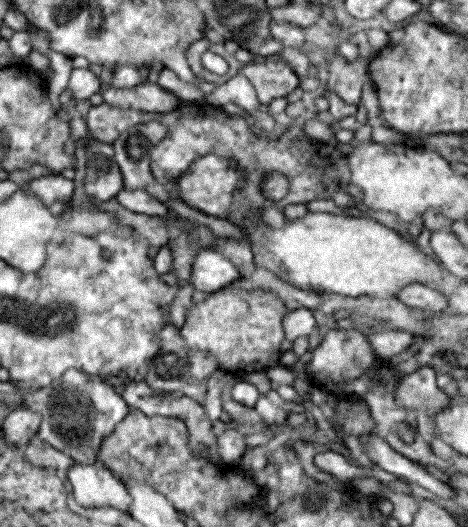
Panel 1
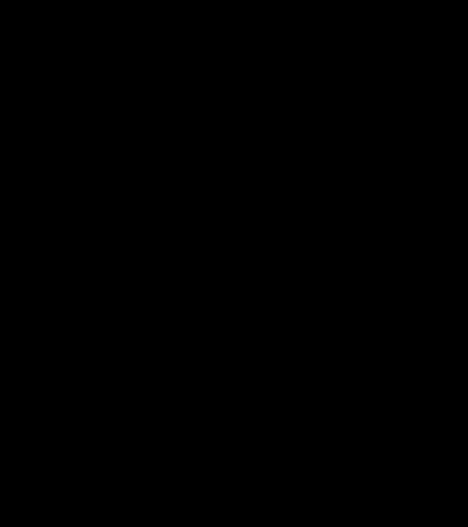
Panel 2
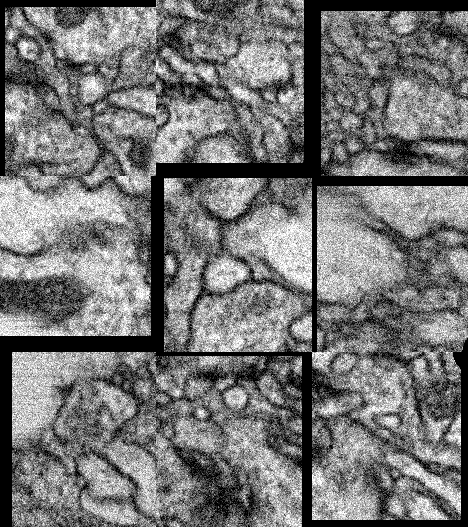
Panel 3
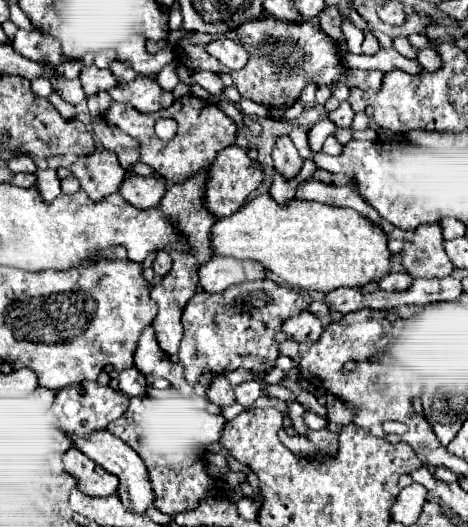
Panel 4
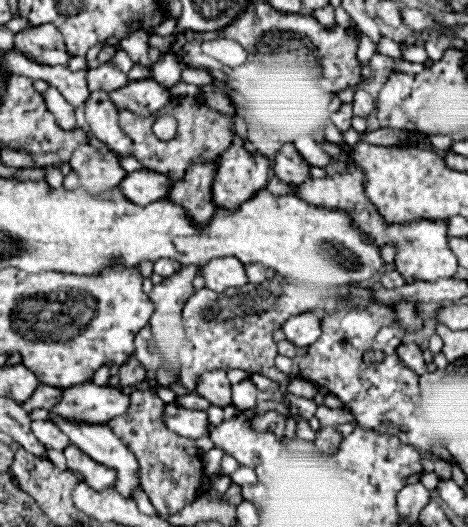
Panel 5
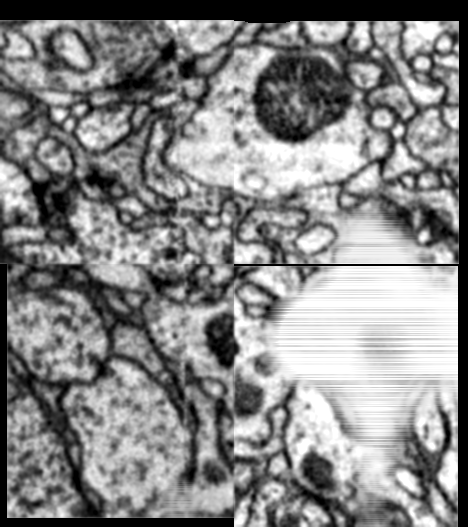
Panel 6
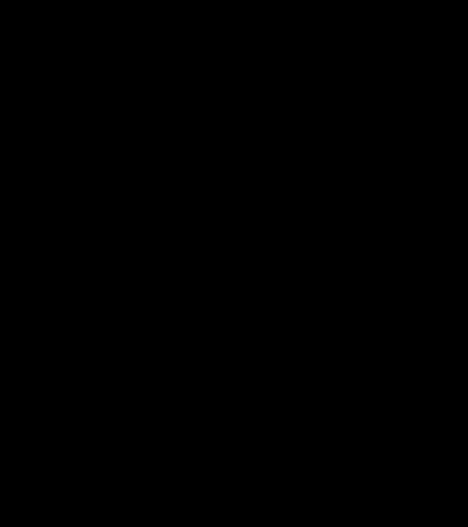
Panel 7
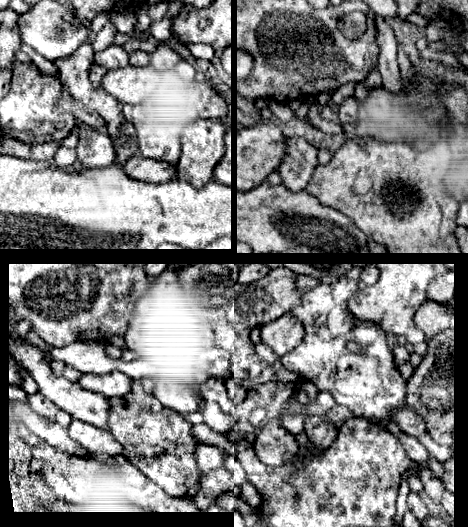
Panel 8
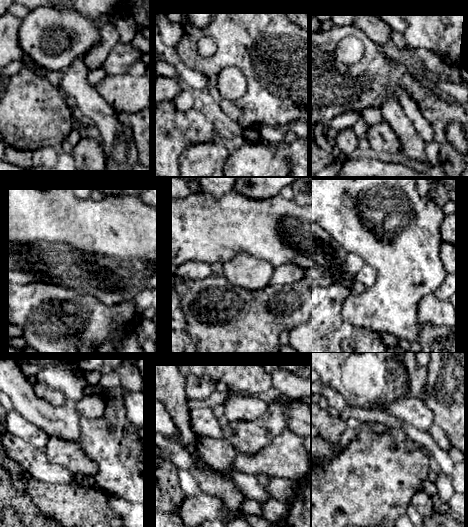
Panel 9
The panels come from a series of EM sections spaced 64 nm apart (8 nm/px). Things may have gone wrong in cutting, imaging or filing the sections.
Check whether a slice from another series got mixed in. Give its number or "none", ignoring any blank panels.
6

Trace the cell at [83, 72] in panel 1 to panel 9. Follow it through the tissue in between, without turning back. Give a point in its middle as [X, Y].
[123, 55]

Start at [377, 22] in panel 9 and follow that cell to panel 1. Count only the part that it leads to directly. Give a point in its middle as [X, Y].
[402, 9]

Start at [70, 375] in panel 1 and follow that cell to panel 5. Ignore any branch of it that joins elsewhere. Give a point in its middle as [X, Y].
[87, 404]

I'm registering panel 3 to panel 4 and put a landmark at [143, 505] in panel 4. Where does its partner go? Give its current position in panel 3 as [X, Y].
[155, 504]

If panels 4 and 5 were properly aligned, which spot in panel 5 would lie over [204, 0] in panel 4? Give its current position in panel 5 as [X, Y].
[204, 0]

